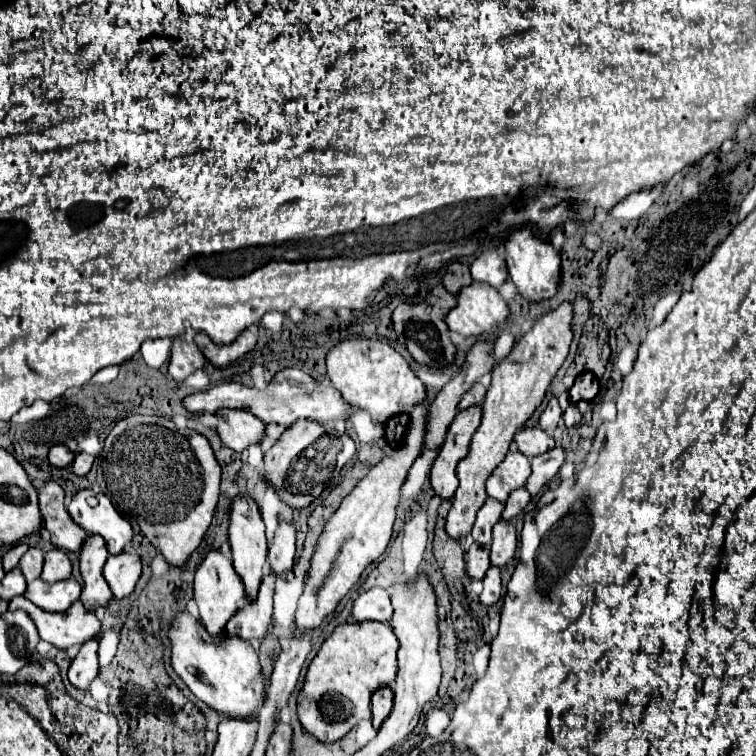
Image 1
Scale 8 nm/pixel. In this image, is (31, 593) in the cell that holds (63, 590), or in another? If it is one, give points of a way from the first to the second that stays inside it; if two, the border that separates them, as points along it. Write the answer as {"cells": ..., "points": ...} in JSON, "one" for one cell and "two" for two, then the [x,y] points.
{"cells":"one","points":[[54,597]]}

